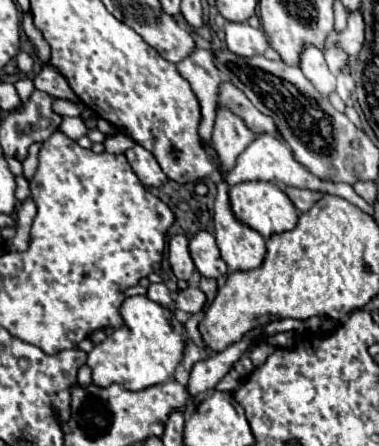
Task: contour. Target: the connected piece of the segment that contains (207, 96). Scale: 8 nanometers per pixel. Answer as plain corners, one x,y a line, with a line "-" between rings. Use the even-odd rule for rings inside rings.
198,48
198,50
194,50
194,54
190,54
186,60
182,60
176,68
190,82
194,94
200,100
200,106
202,106
200,136
202,136
202,140
210,140
214,114
216,114
218,84
222,82
222,76
218,74
218,68
214,62
214,52

